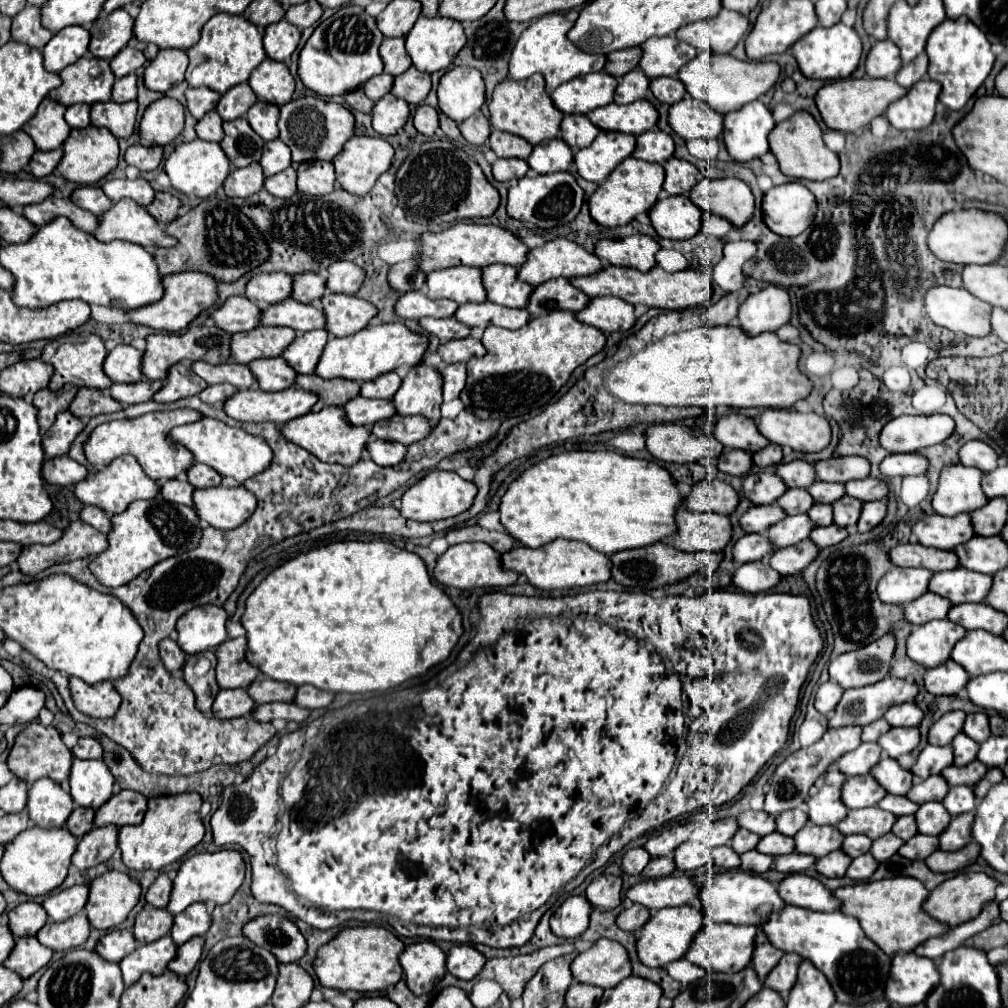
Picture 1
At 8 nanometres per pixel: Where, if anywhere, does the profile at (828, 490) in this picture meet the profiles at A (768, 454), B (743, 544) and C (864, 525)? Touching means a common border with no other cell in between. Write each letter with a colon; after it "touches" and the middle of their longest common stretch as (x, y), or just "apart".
A: apart
B: apart
C: apart

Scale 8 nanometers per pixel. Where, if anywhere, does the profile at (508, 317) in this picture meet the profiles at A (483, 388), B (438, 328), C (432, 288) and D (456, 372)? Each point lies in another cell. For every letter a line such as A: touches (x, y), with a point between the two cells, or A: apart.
A: touches (508, 328)
B: touches (461, 322)
C: touches (472, 302)
D: apart

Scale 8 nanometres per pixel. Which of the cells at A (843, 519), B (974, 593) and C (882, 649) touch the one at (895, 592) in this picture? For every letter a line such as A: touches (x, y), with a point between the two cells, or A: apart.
A: apart
B: touches (928, 582)
C: apart

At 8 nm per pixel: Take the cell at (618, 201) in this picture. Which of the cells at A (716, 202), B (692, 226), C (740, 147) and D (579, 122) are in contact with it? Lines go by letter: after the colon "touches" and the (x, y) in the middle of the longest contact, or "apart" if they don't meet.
A: apart
B: touches (654, 203)
C: apart
D: apart

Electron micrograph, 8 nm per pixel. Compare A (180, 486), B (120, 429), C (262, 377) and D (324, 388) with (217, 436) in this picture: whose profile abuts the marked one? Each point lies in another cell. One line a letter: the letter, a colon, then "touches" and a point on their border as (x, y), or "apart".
A: apart
B: touches (182, 443)
C: apart
D: apart

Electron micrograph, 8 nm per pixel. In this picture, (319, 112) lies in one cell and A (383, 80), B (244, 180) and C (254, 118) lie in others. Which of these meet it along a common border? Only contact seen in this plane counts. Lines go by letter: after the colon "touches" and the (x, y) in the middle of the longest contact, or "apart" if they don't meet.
A: apart
B: apart
C: touches (278, 121)

